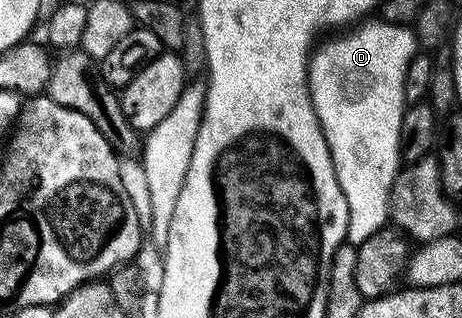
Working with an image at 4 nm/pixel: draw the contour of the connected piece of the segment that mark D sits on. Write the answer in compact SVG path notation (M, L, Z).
M383 19L365 20L345 37L336 37L313 52L308 67L308 88L312 90L312 105L328 140L328 150L334 163L342 195L348 204L347 244L358 246L370 235L389 224L388 204L396 174L402 168L400 159L400 120L404 118L404 77L408 64L418 53L416 34L411 28L392 25Z

